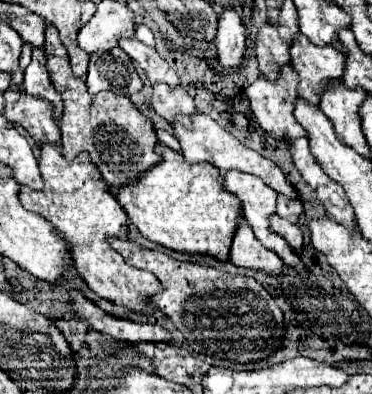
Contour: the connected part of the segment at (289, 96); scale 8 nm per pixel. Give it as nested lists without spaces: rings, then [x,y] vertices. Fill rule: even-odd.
[[[283,64],[277,80],[267,80],[263,74],[245,88],[245,94],[251,102],[251,112],[255,114],[257,122],[263,130],[273,134],[277,140],[285,138],[299,138],[305,136],[303,126],[293,118],[293,102],[297,100],[297,72],[291,64]]]

